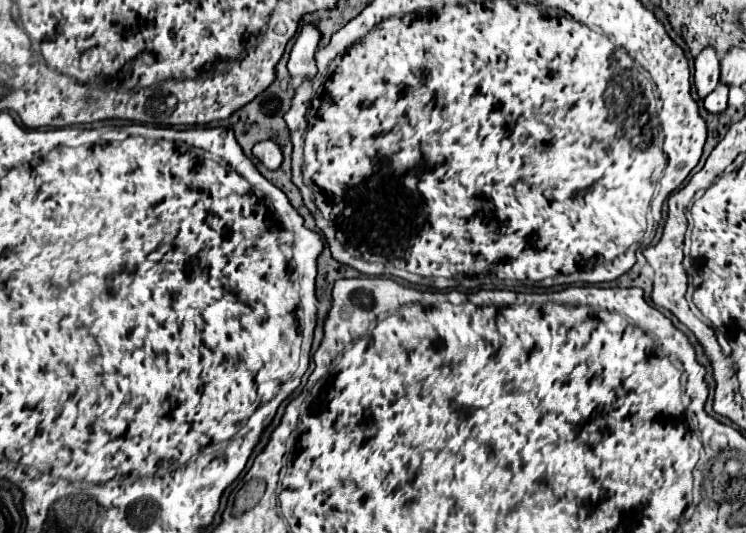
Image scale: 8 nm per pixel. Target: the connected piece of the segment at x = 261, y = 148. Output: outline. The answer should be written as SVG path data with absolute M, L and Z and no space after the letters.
M264 140L264 142L258 142L254 146L254 156L268 168L268 170L278 170L284 162L284 154L282 154L282 148L272 142L272 140Z

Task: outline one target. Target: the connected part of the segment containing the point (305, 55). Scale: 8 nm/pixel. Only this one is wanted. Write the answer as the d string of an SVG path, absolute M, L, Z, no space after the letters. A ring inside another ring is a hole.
M306 24L290 52L290 60L288 60L288 70L292 74L292 78L296 82L302 80L312 80L316 76L316 60L314 60L314 52L320 40L320 32Z

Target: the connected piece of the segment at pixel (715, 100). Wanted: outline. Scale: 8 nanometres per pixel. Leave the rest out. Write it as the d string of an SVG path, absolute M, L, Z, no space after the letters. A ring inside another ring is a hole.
M718 84L718 88L704 98L704 108L710 114L722 114L726 110L726 102L728 102L728 86Z

